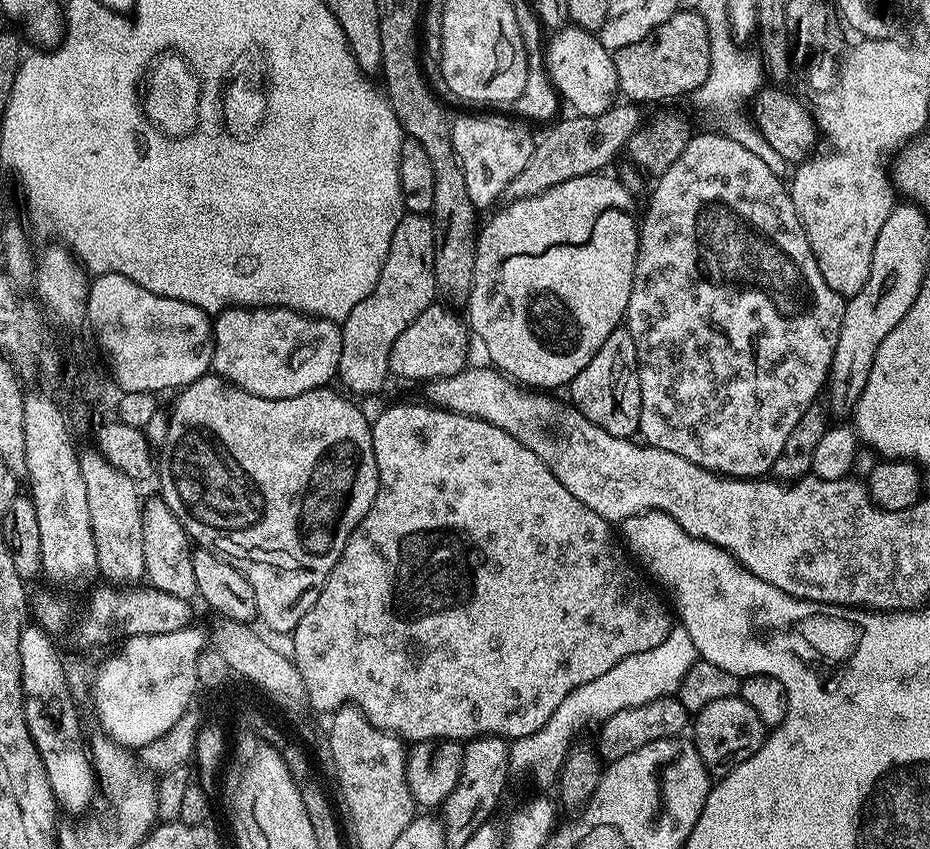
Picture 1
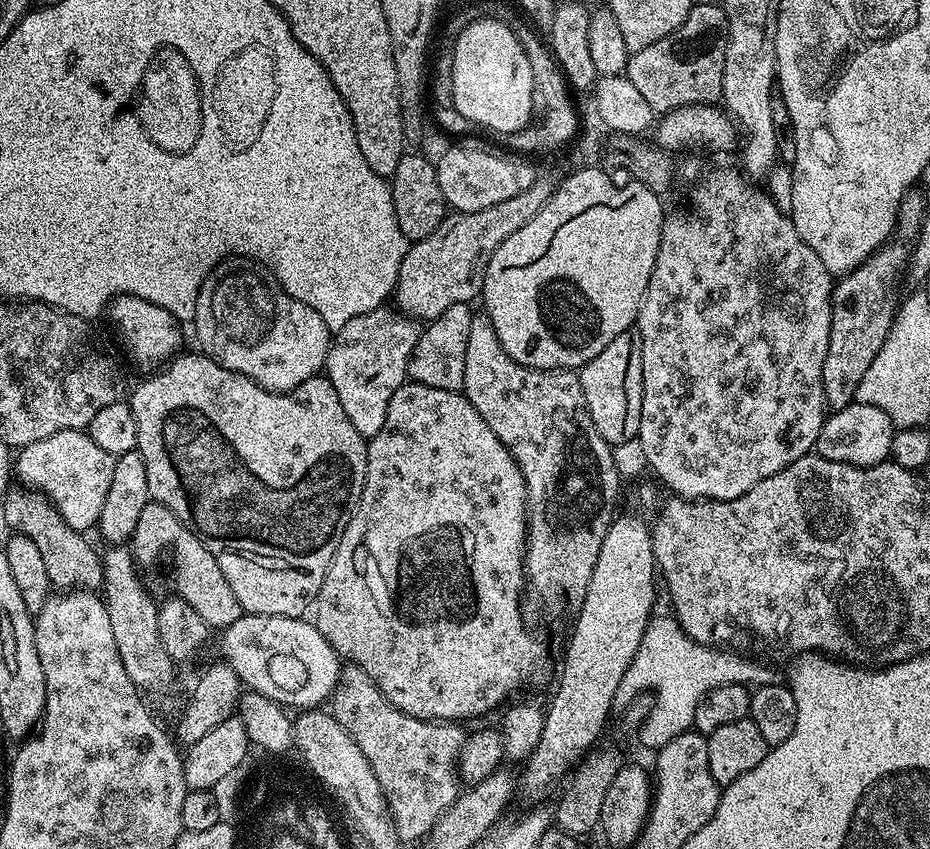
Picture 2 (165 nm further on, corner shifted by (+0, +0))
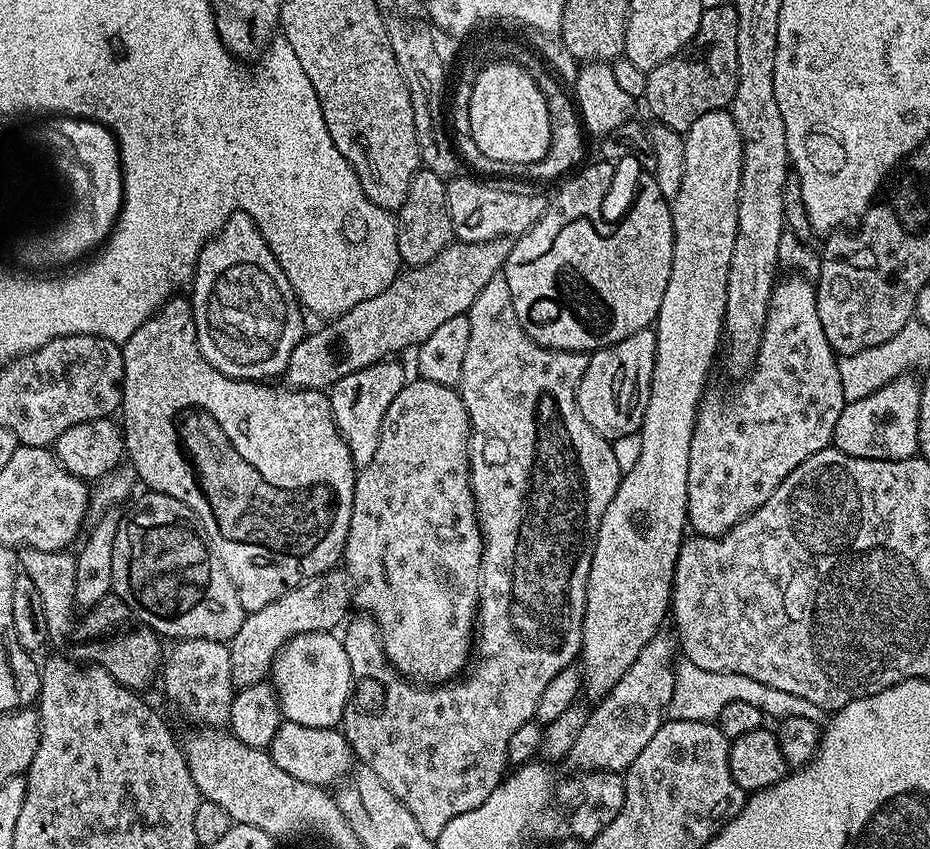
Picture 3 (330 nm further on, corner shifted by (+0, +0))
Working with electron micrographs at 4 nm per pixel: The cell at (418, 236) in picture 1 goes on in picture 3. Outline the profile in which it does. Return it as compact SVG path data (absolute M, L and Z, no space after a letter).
M385 358L354 374L346 374L346 378L333 384L330 389L334 422L357 469L366 467L370 458L374 458L374 453L378 451L378 438L382 434L382 418L386 410L390 410L390 402L394 402L394 398L398 398L398 394L404 389L406 375L404 376L403 366L396 360L399 359Z

